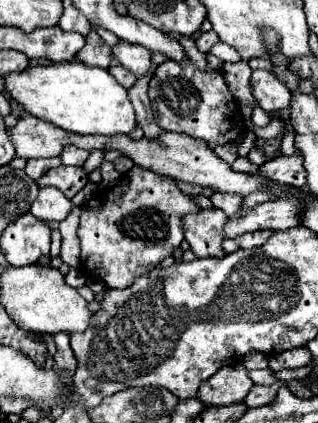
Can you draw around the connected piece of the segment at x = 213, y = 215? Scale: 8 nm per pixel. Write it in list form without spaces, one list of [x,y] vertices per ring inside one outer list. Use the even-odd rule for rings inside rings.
[[[201,210],[199,214],[189,214],[183,218],[185,240],[189,242],[195,256],[219,256],[223,258],[225,252],[221,248],[223,226],[227,216],[223,210]]]

